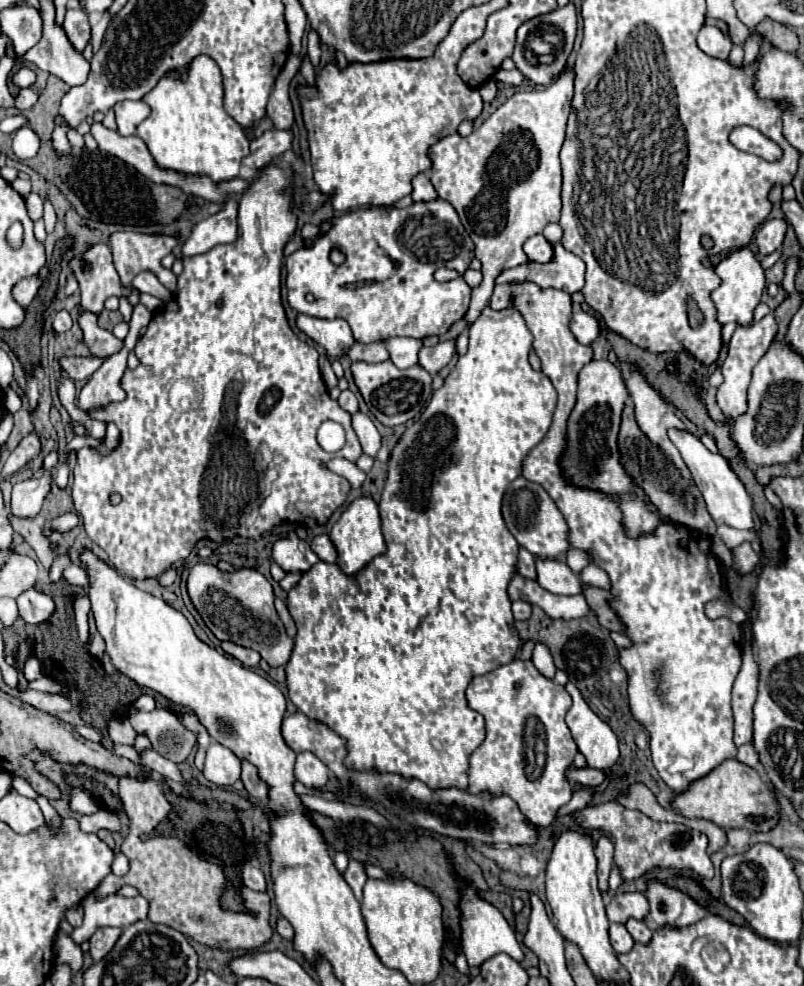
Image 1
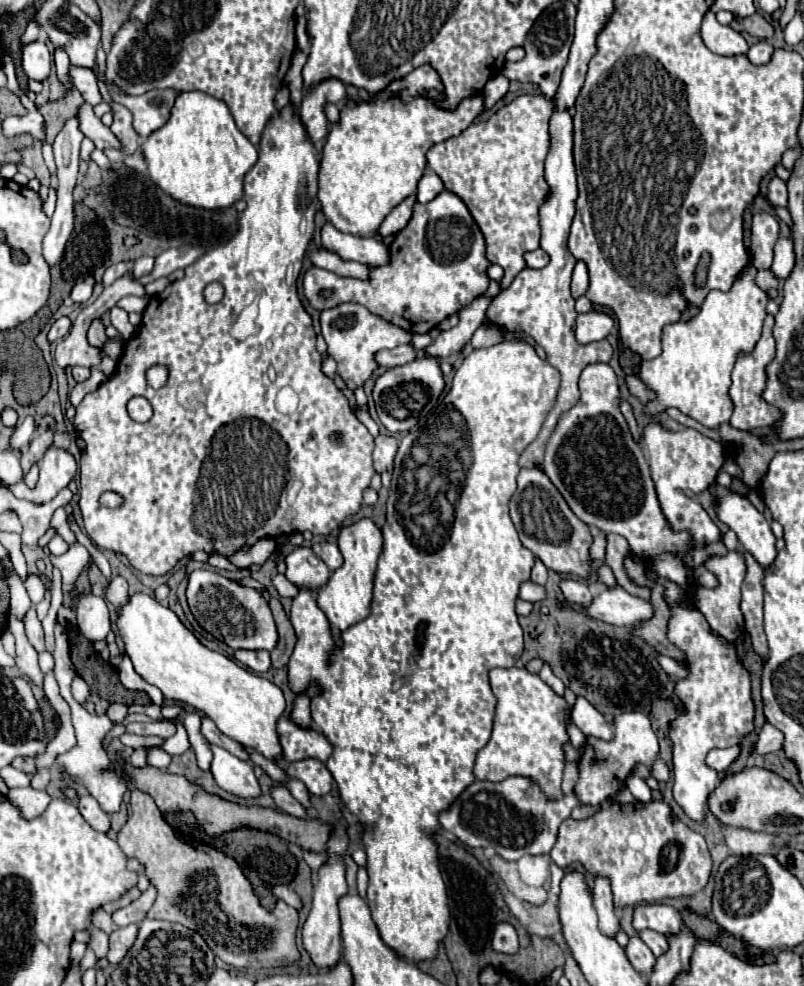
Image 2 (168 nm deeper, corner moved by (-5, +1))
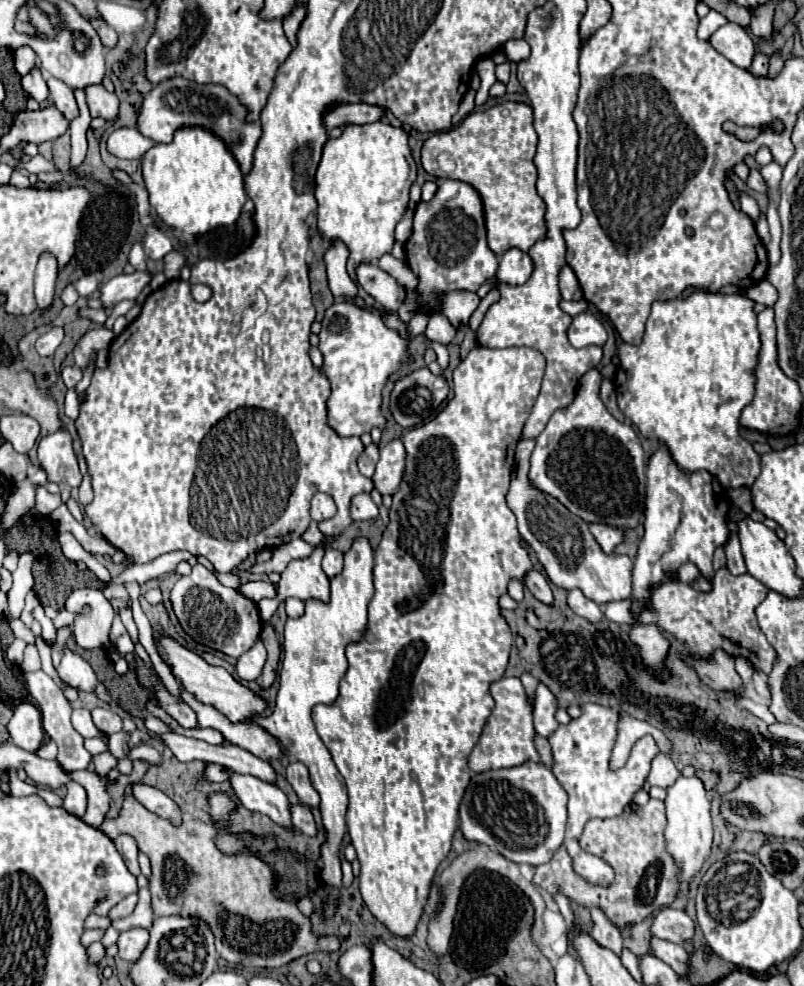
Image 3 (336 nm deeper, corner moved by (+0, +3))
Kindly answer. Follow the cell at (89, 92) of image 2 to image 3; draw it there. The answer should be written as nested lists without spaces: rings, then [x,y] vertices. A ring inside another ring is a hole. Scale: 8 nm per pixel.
[[[102,85],[86,87],[86,103],[92,117],[102,117],[106,121],[114,121],[118,113],[118,97],[114,93],[108,93]]]

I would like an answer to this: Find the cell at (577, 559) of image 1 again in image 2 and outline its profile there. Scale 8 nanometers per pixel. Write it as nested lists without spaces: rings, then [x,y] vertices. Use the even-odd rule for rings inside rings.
[[[595,533],[593,545],[591,545],[591,559],[593,561],[603,561],[605,559],[605,547],[607,547],[607,539],[605,533]]]

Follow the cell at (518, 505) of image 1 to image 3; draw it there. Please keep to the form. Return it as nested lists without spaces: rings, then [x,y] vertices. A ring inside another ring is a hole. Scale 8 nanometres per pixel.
[[[522,439],[516,447],[514,459],[514,473],[512,483],[506,495],[506,503],[518,519],[520,537],[528,543],[528,547],[538,555],[538,561],[544,565],[550,581],[564,589],[580,589],[588,599],[596,601],[598,605],[608,601],[628,599],[632,595],[632,567],[634,561],[626,555],[606,555],[598,543],[594,541],[588,523],[574,515],[552,495],[538,491],[530,479],[530,453],[534,449],[534,441]]]

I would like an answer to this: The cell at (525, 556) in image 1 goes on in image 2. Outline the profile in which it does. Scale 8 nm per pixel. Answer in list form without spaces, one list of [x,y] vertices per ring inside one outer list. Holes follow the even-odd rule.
[[[539,559],[535,561],[535,567],[531,571],[531,581],[537,585],[545,585],[545,581],[547,581],[547,567]]]

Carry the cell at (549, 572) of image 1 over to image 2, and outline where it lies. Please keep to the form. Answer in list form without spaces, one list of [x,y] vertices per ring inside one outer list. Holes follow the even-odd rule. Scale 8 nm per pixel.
[[[565,579],[561,583],[561,591],[565,595],[565,599],[573,605],[581,605],[581,607],[589,607],[593,601],[593,595],[589,591],[589,587],[583,581],[577,579]]]

